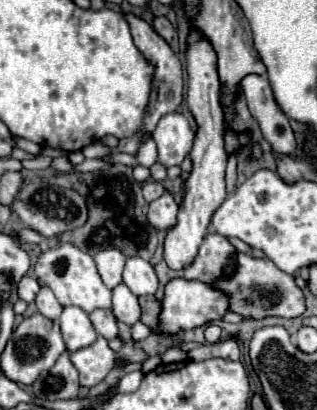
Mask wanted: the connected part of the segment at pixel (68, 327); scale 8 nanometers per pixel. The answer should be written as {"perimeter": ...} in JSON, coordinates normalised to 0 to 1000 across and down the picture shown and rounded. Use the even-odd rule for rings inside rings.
{"perimeter":[[[202,749],[189,768],[189,802],[215,856],[246,856],[259,846],[278,846],[303,832],[297,793],[284,788],[284,773],[252,749]]]}

